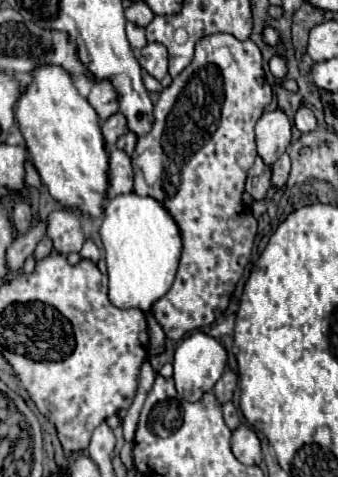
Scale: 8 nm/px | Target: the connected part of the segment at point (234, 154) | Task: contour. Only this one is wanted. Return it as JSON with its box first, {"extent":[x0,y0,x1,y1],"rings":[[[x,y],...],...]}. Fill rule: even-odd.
{"extent":[131,33,273,339],"rings":[[[227,33],[207,35],[195,45],[191,65],[161,91],[159,101],[155,103],[153,129],[151,133],[139,137],[135,153],[131,155],[135,169],[135,193],[157,199],[173,215],[183,237],[177,277],[167,295],[151,309],[169,339],[183,339],[193,329],[211,325],[219,319],[229,305],[229,297],[241,279],[245,265],[249,263],[257,233],[257,219],[251,209],[243,205],[241,197],[245,193],[247,173],[257,157],[253,127],[271,99],[273,91],[265,81],[259,47],[251,39],[239,41]]]}

